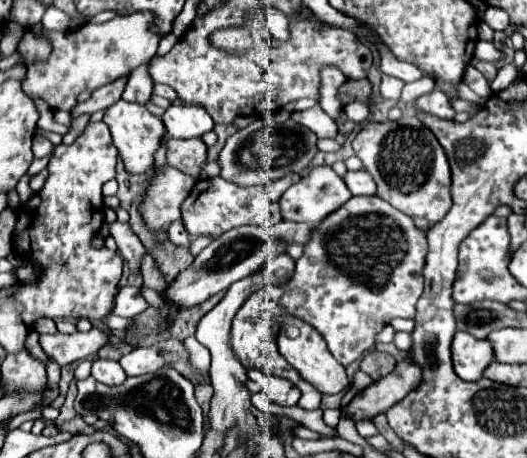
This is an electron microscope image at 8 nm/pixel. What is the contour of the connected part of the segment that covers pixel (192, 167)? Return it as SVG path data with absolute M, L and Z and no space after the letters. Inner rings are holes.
M199 138L191 140L169 140L167 142L167 162L177 170L199 180L203 164L207 162L207 146Z

